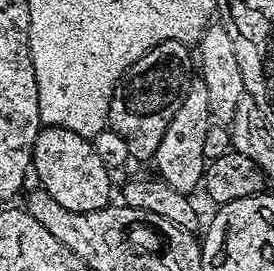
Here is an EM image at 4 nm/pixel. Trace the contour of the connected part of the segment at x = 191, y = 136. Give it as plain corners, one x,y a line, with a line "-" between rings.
199,77
189,78
182,101
178,105
174,117
170,117
170,125
166,125
166,133
162,133
162,141
159,142
158,149
152,158
161,182
180,194
190,195
190,192
203,180
206,161
202,159
202,155
204,142
208,139
208,123
210,124
211,119
212,110
204,80

